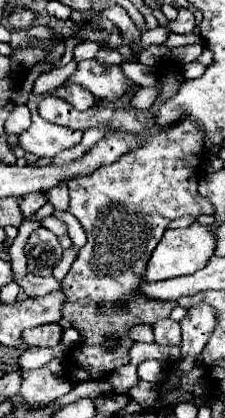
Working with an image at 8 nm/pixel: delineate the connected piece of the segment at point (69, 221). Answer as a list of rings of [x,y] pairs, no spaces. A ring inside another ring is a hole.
[[[54,210],[53,216],[60,218],[68,226],[68,235],[72,240],[72,246],[67,250],[69,257],[76,257],[79,250],[84,246],[87,241],[86,233],[82,228],[80,222],[69,212],[60,212]]]

